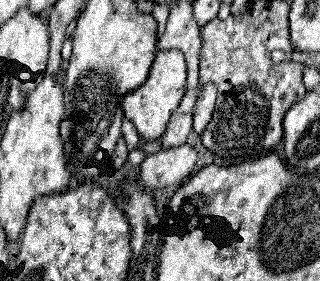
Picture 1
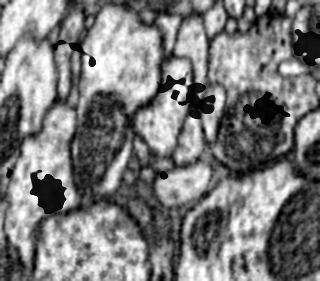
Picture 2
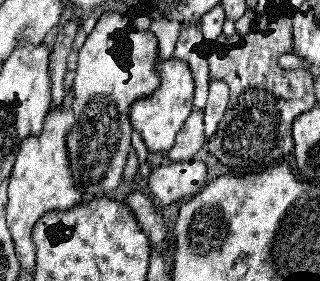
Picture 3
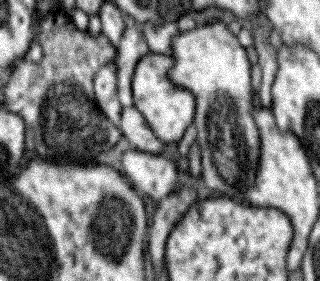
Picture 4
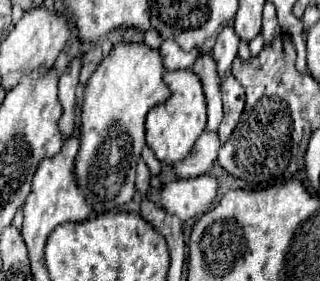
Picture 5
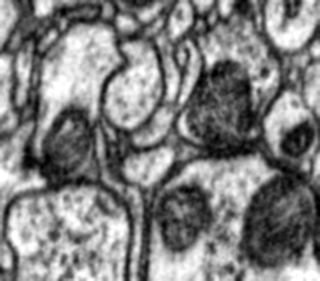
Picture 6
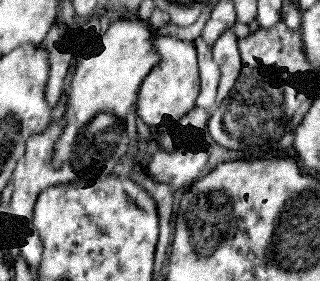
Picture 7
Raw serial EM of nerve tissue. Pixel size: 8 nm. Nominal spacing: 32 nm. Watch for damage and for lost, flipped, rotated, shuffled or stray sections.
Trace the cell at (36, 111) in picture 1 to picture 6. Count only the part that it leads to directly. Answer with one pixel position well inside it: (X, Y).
(13, 175)

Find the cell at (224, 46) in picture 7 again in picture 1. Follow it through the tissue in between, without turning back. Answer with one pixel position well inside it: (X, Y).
(203, 111)

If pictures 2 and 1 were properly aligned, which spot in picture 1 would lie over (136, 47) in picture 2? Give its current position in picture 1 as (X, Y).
(127, 35)

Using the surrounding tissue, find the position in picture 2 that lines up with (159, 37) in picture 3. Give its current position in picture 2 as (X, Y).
(162, 32)

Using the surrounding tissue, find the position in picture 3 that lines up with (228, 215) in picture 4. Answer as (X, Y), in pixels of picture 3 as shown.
(93, 215)

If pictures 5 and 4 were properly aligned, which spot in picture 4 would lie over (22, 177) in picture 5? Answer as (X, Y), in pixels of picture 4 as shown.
(317, 159)

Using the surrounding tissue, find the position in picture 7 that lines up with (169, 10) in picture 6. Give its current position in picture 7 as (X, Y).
(210, 12)

